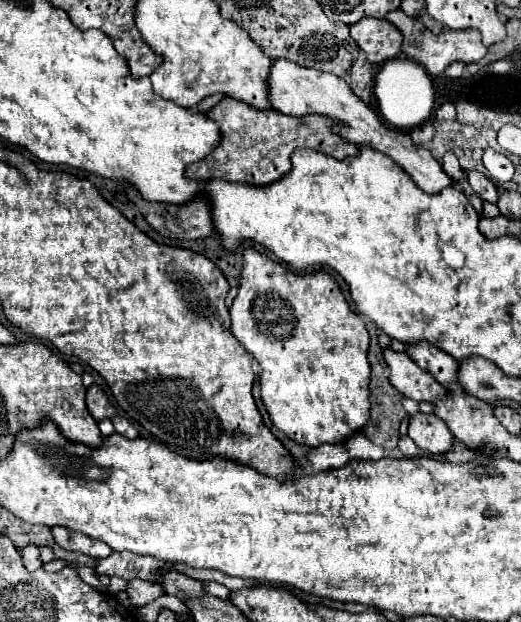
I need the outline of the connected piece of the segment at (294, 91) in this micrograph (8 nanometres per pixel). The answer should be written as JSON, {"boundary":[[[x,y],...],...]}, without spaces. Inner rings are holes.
{"boundary":[[[276,57],[272,59],[270,73],[268,73],[268,101],[274,109],[286,113],[286,115],[328,115],[336,121],[342,121],[344,127],[340,127],[340,135],[346,137],[348,141],[356,145],[368,143],[374,151],[384,153],[386,157],[394,159],[410,177],[412,181],[426,193],[438,193],[440,189],[448,187],[452,179],[442,171],[440,163],[430,155],[428,149],[416,147],[408,135],[396,131],[390,125],[384,125],[378,115],[366,107],[354,93],[352,89],[336,75],[332,73],[322,73],[318,69],[308,69],[292,63],[290,59]]]}

